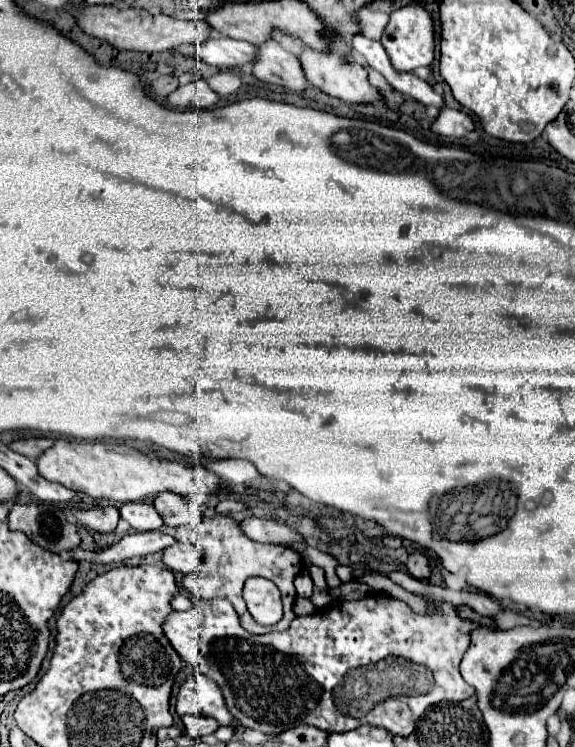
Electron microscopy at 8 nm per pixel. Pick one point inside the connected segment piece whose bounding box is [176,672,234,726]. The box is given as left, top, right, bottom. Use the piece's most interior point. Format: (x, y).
(198, 695)

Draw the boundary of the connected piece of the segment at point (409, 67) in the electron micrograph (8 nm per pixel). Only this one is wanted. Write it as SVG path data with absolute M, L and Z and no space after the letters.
M406 6L390 14L390 24L384 30L382 46L386 48L392 66L398 72L412 72L420 66L430 66L434 60L434 32L432 18L422 6Z

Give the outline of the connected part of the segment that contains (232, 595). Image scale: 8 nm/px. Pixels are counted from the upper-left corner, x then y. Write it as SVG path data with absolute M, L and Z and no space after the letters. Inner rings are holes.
M214 516L214 518L202 518L202 522L192 528L190 532L192 544L200 550L202 558L200 558L200 566L184 576L182 584L184 588L190 592L192 598L202 598L202 600L212 600L212 598L226 598L232 602L234 610L238 612L240 624L244 626L244 630L248 630L250 634L268 634L274 630L286 630L290 626L290 622L296 618L296 614L292 612L292 604L296 598L294 592L294 584L292 580L296 578L298 572L302 572L302 558L296 550L288 548L288 546L278 546L278 544L258 544L252 542L250 538L244 536L244 532L240 530L238 522L234 522L230 516ZM252 576L262 576L272 580L280 594L282 594L282 602L284 602L284 618L274 624L274 626L260 626L254 622L254 618L250 616L244 598L242 598L242 586L246 582L246 578Z

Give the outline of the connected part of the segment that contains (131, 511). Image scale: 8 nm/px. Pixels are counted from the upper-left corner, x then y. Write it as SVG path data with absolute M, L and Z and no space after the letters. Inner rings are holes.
M126 502L126 504L122 504L120 514L138 532L158 530L164 524L160 514L156 512L156 508L148 502Z

